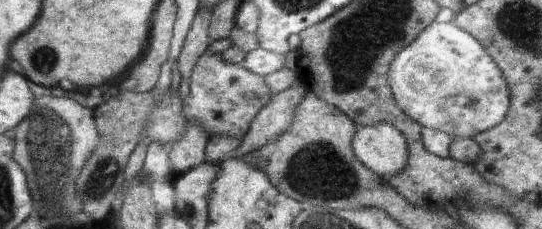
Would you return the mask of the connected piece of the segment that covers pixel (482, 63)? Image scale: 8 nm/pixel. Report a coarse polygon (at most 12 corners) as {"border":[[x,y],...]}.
{"border":[[433,22],[391,61],[395,104],[453,140],[510,96],[469,33]]}

